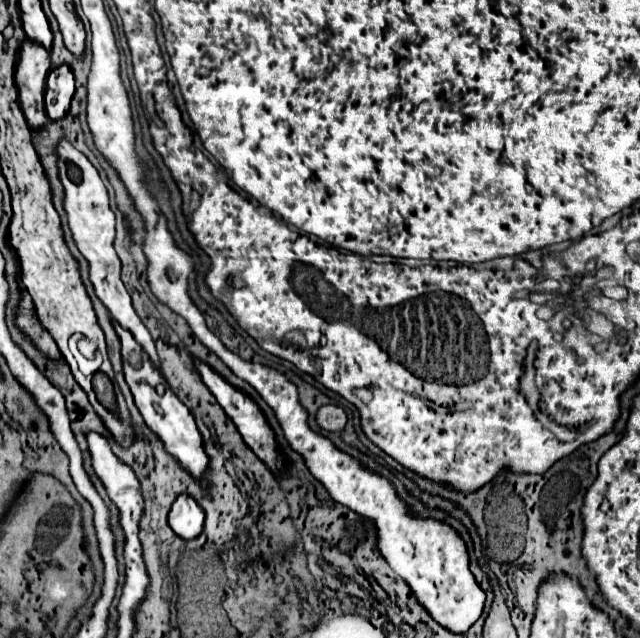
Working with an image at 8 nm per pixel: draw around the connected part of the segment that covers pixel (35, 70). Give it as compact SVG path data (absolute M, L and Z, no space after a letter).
M24 41L20 45L16 63L16 85L22 111L32 127L40 127L48 121L44 111L46 77L50 73L50 51L36 45L36 41Z

